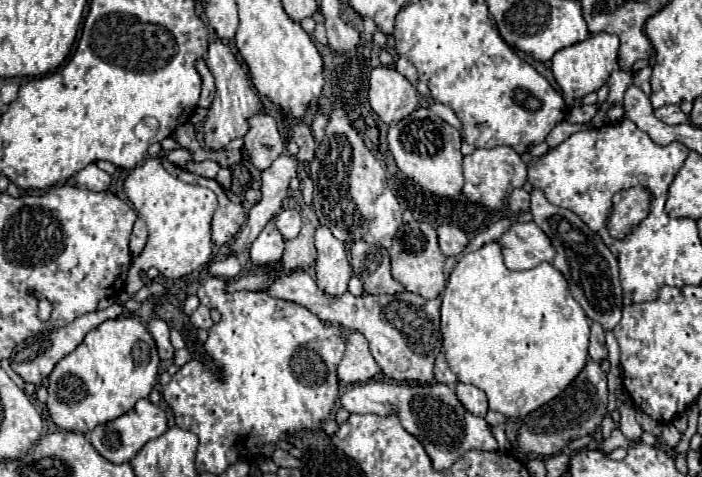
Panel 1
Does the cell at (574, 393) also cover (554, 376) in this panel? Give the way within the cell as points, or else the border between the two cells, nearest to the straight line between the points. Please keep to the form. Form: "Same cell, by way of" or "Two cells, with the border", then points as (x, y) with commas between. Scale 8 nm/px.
Two cells, with the border (520, 420), (535, 410), (542, 408), (553, 398), (559, 397), (559, 394), (564, 392), (565, 388), (581, 373), (588, 359)

